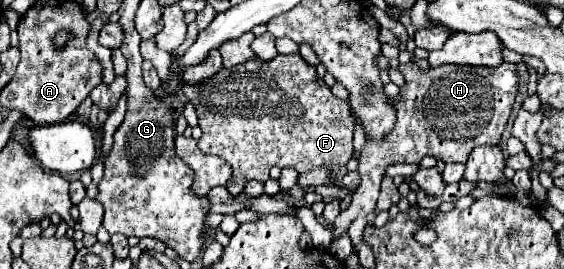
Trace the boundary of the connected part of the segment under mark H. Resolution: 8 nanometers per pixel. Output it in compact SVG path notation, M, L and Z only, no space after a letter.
M505 61L497 67L441 65L431 67L429 71L421 71L415 63L407 63L399 65L399 71L403 73L407 85L401 89L401 99L391 99L397 109L397 123L381 141L367 139L357 167L361 183L353 193L351 207L341 211L335 219L334 238L347 233L349 225L359 215L367 215L375 209L379 185L389 165L419 163L425 155L465 163L473 147L497 145L519 87L515 63Z

